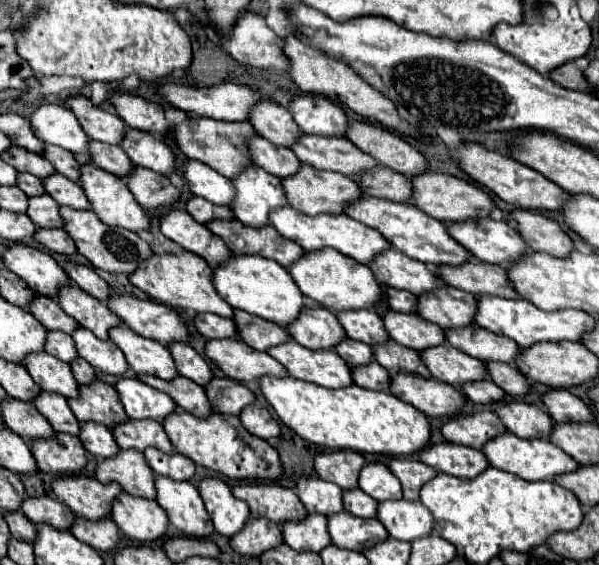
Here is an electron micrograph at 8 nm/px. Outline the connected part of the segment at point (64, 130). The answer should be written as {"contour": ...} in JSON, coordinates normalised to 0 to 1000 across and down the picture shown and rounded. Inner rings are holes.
{"contour":[[[70,182],[50,204],[50,221],[57,239],[87,257],[100,257],[114,267],[134,267],[147,260],[147,239],[140,239],[124,200],[104,186]]]}

